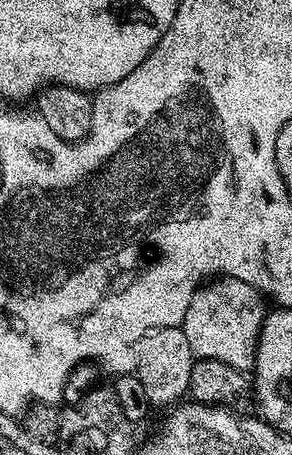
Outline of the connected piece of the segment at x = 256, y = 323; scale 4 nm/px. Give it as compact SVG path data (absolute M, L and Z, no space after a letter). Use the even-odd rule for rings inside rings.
M225 275L202 284L191 299L183 322L194 358L222 361L242 371L252 370L257 357L257 338L261 335L266 312L266 298L255 287L239 279Z

